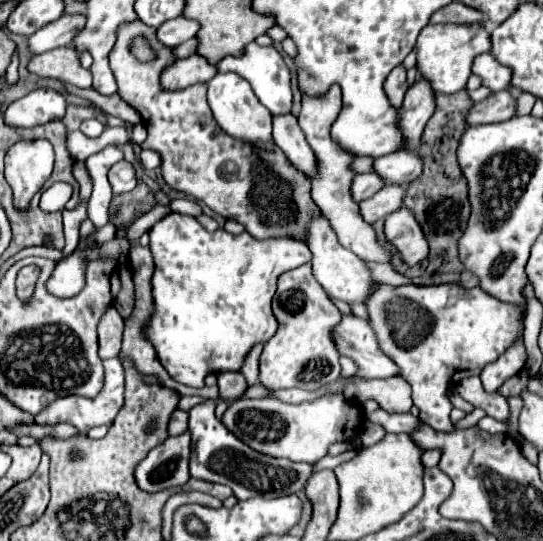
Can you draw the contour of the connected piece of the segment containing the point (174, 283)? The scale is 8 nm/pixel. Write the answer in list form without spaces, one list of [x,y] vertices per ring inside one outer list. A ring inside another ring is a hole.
[[[170,212],[150,228],[150,250],[154,256],[152,300],[154,310],[142,328],[142,336],[152,342],[158,360],[172,380],[202,388],[210,372],[234,370],[238,372],[244,356],[256,342],[266,342],[274,336],[278,322],[272,314],[272,296],[276,280],[282,272],[310,262],[310,250],[296,238],[270,238],[256,240],[248,232],[234,236],[224,228],[208,232],[192,216]]]

